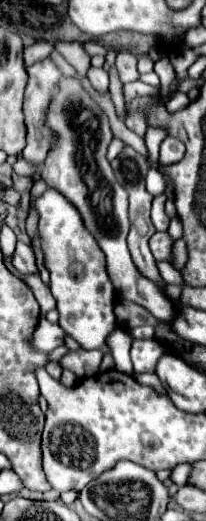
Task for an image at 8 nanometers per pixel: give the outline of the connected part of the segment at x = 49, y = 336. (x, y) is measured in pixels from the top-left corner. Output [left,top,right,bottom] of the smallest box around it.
[30,319,64,353]

